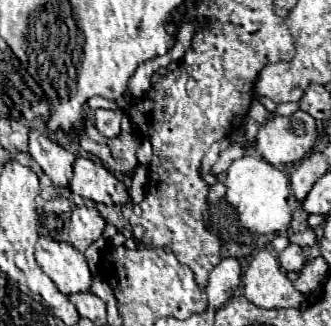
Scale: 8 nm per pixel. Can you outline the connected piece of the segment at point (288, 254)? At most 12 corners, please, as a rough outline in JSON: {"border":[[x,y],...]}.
{"border":[[290,245],[278,255],[286,271],[300,271],[306,263],[300,245]]}

